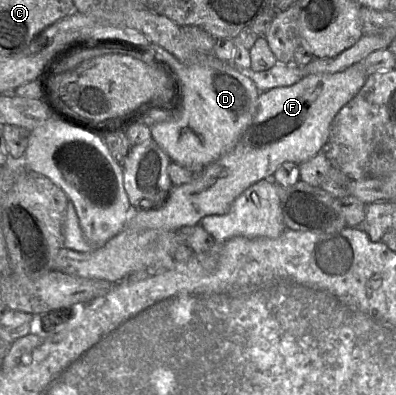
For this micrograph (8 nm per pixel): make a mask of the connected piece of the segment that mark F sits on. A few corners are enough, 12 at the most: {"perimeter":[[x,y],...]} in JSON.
{"perimeter":[[356,63],[260,92],[236,146],[125,228],[227,213],[282,163],[323,151],[367,77]]}

